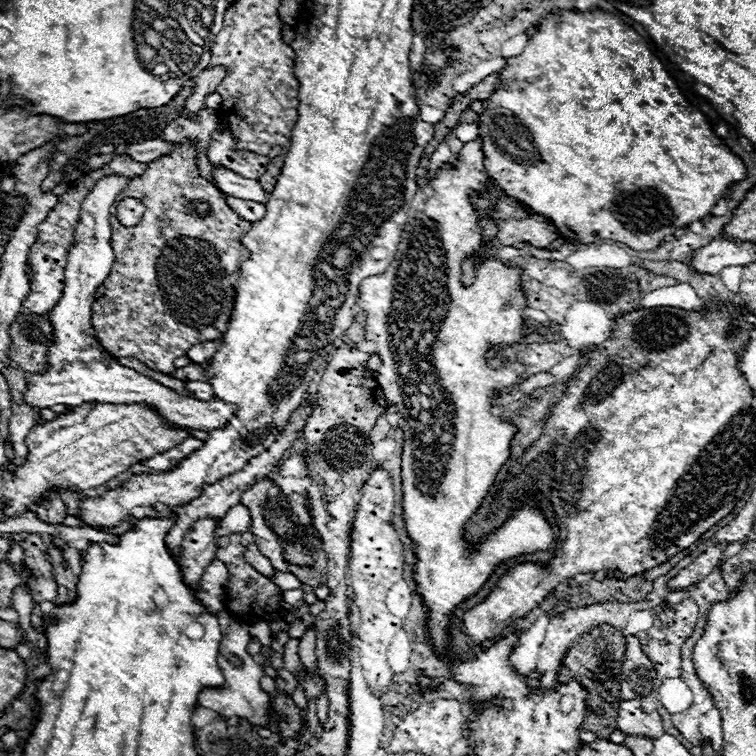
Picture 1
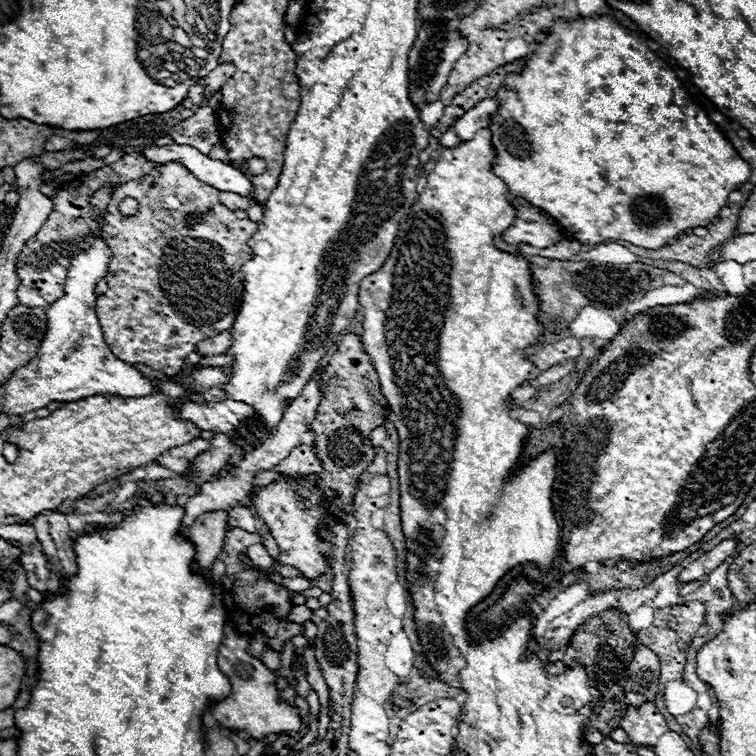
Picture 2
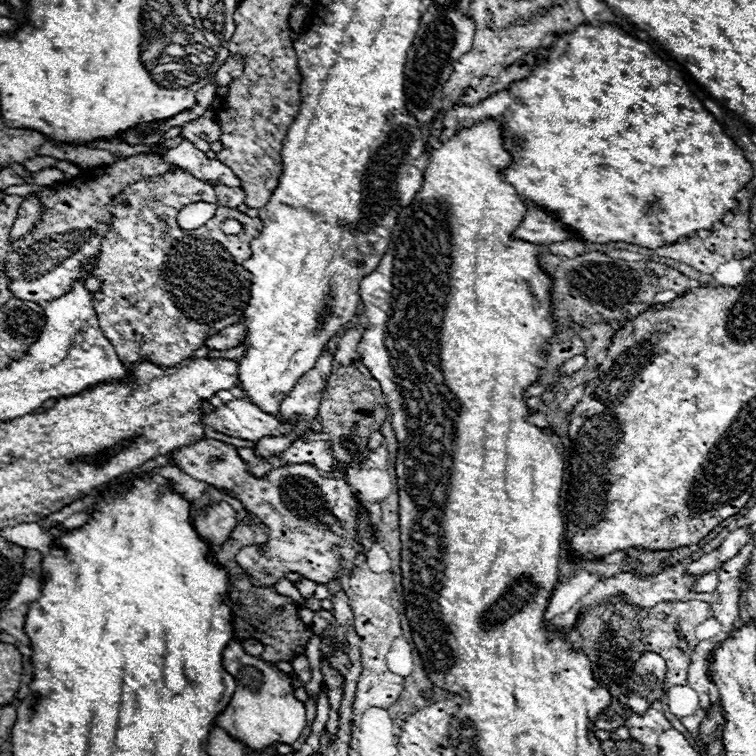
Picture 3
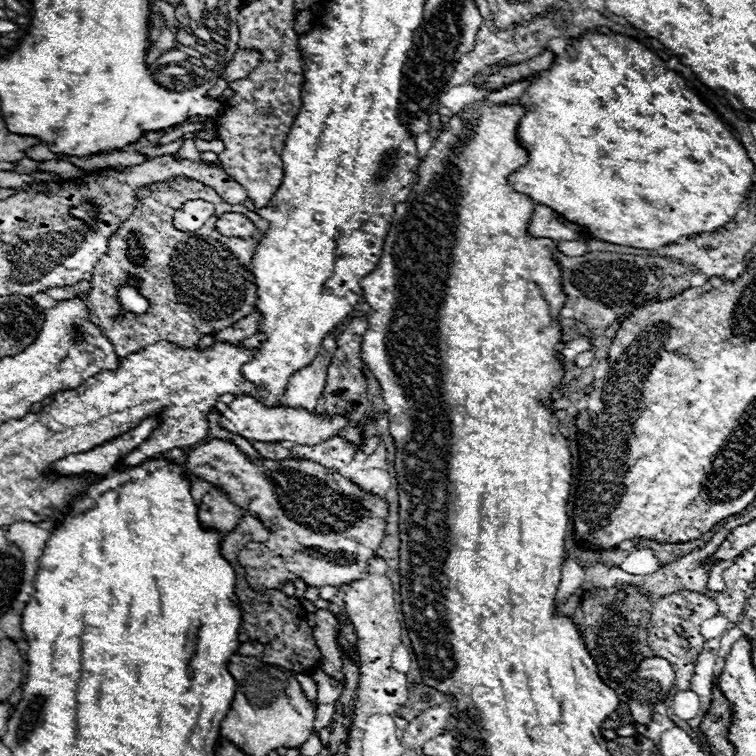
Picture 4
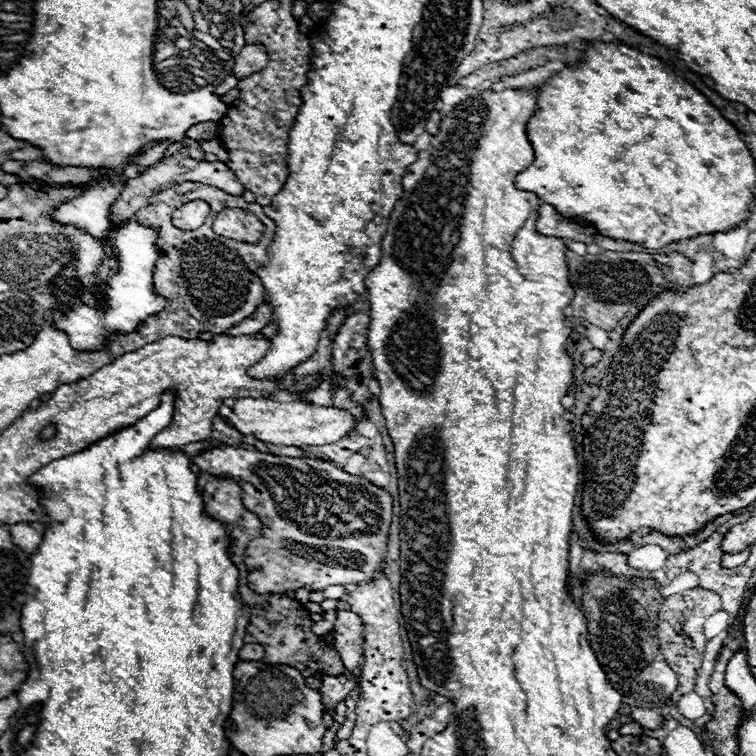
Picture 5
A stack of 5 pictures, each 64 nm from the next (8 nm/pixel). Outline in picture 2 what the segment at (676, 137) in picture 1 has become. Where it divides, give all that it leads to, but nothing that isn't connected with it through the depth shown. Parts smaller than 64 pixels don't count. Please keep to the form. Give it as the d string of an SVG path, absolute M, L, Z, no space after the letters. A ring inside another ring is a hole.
M580 18L574 22L558 20L548 32L546 42L538 44L536 52L526 56L528 64L522 74L508 74L504 86L498 90L498 96L502 98L502 108L496 116L492 116L490 130L492 130L492 142L498 152L498 162L494 164L492 172L502 178L512 196L526 198L536 208L548 212L556 222L566 230L566 234L582 244L600 244L604 240L626 240L634 246L642 246L648 250L658 250L666 246L670 240L678 238L678 234L684 234L698 226L708 226L714 222L720 214L720 208L730 206L728 194L738 190L740 184L748 182L752 176L750 164L746 164L736 148L724 138L724 134L718 130L718 126L708 118L708 114L690 100L688 92L678 82L674 70L670 70L650 48L646 40L633 33L628 28L620 26L612 18Z

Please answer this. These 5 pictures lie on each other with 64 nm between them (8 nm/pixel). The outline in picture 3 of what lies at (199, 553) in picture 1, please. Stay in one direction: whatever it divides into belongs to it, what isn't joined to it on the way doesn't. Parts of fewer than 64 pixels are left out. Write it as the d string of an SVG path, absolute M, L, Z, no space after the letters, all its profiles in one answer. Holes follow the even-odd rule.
M214 504L194 514L196 532L202 538L210 540L214 552L216 552L216 546L220 548L224 544L224 540L228 538L228 534L236 524L238 524L236 510L230 504Z

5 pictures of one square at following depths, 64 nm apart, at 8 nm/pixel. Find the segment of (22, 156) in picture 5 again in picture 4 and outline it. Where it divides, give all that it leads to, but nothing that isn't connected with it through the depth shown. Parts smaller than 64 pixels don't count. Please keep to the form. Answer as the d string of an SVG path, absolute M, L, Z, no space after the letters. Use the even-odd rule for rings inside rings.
M38 144L36 148L30 148L30 150L26 152L26 158L36 160L36 162L42 162L42 160L54 160L54 158L58 158L58 156L54 156L54 154L46 148L46 144Z

